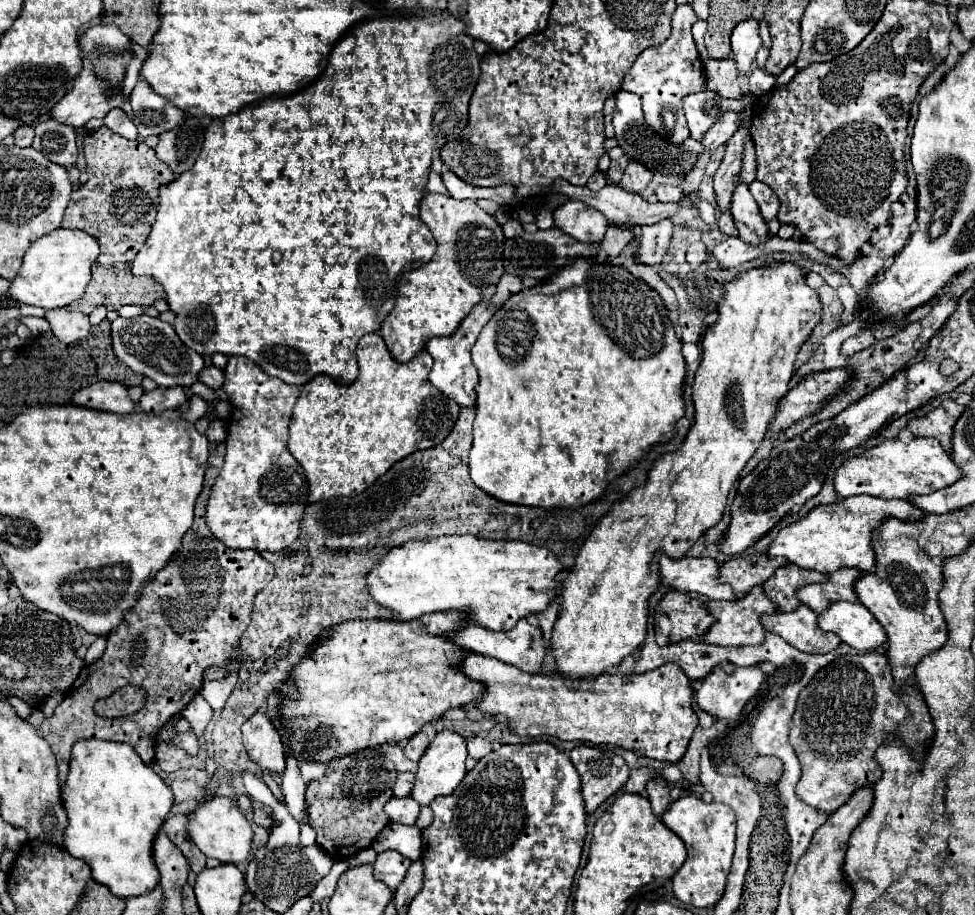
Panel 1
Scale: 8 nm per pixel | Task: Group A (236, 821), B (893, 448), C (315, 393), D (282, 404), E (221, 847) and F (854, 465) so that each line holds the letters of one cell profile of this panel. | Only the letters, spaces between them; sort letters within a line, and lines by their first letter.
A E
B F
C
D

